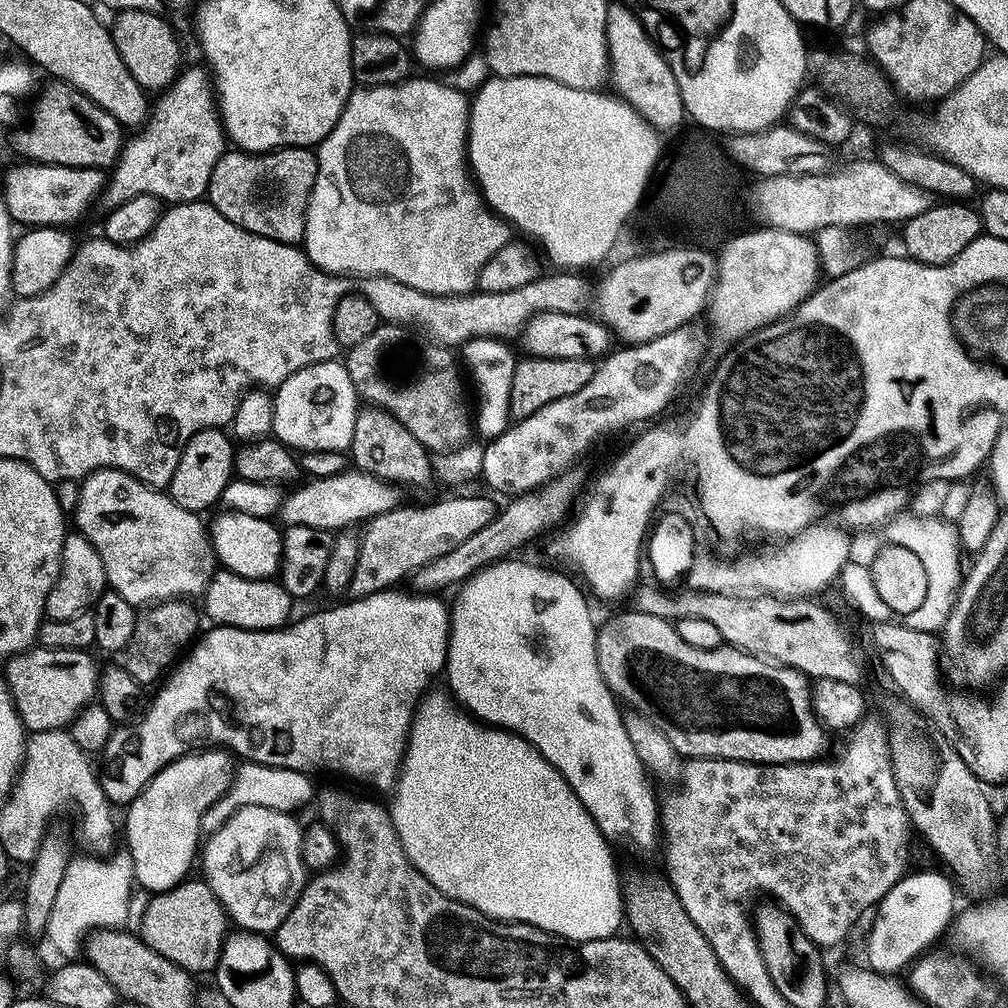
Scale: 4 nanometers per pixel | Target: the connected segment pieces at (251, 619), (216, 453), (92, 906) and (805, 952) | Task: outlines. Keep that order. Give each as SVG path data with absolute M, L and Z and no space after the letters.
M217 570L212 573L211 582L204 587L202 603L204 603L204 612L212 619L213 625L225 628L245 628L246 630L270 630L271 628L282 628L289 623L293 615L291 612L294 598L281 586L279 579L255 580L254 578L242 578L233 572Z
M207 428L196 432L186 442L186 446L180 452L178 466L174 470L172 480L167 486L167 493L186 510L197 514L203 513L203 508L208 508L212 503L219 501L226 490L226 486L234 479L234 440L224 428Z
M84 854L88 856L78 856L75 855L71 857L71 860L68 863L68 866L64 872L64 878L62 878L62 882L58 888L56 893L56 899L54 900L54 904L52 905L52 911L50 912L50 918L47 926L46 931L46 938L49 938L51 944L64 956L63 959L72 960L75 959L77 953L78 955L81 953L82 950L82 941L92 932L97 929L119 929L126 924L127 916L128 916L128 908L129 908L129 900L130 896L133 892L134 885L135 885L135 876L134 876L134 866L133 860L128 856L125 857L123 860L124 862L100 862L97 857L94 857L90 854Z
M767 903L761 906L760 913L755 913L754 927L773 989L795 1006L801 1004L810 1006L814 1002L824 1000L822 993L824 966L821 956L823 953L819 945L806 935L791 912L777 903Z

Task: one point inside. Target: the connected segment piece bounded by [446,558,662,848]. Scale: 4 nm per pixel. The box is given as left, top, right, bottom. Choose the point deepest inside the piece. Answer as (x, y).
(521, 641)

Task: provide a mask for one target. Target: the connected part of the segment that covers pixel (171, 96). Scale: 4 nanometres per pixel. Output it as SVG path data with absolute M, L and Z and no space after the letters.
M204 66L187 68L185 67L176 79L155 97L146 123L142 130L135 133L137 136L129 135L125 139L124 147L120 150L120 159L111 169L102 189L102 204L104 200L105 209L122 206L122 202L138 194L150 194L161 202L173 205L199 200L207 193L210 174L214 174L214 166L218 166L226 151L226 133L209 69Z

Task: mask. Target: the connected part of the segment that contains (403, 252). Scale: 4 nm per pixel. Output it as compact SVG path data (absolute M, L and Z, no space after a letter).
M409 78L407 80L401 80L398 84L387 84L386 86L374 86L373 88L367 86L353 87L352 92L348 96L348 100L344 104L342 114L338 118L338 122L330 130L330 134L326 134L326 138L320 141L318 147L314 152L314 163L316 165L316 180L312 184L312 193L308 196L308 206L303 209L302 221L304 220L304 244L302 243L303 251L308 253L310 262L315 268L320 268L324 272L330 272L333 274L347 274L348 276L355 278L358 276L389 276L394 278L398 282L402 282L406 286L414 286L414 290L422 290L423 292L429 292L435 296L464 296L467 292L477 291L477 284L479 282L479 275L482 274L482 268L486 266L486 262L489 262L490 258L493 258L494 254L498 253L498 250L502 246L506 246L510 241L510 225L508 221L503 220L501 216L496 215L491 208L488 207L488 203L484 201L484 196L480 193L480 189L468 167L468 110L470 107L469 97L463 96L456 88L451 88L448 84L439 84L436 80L415 80L415 78Z

